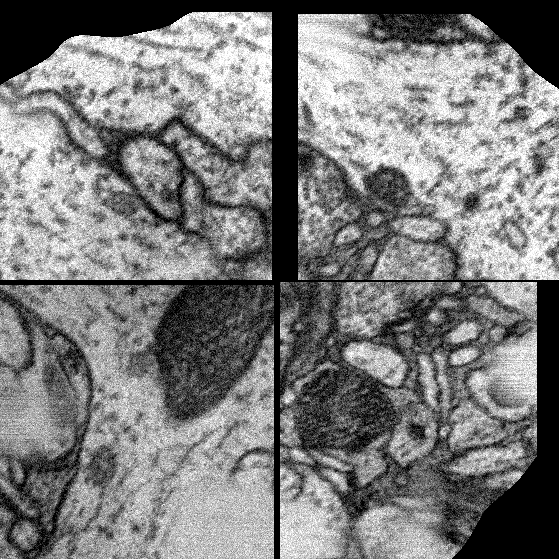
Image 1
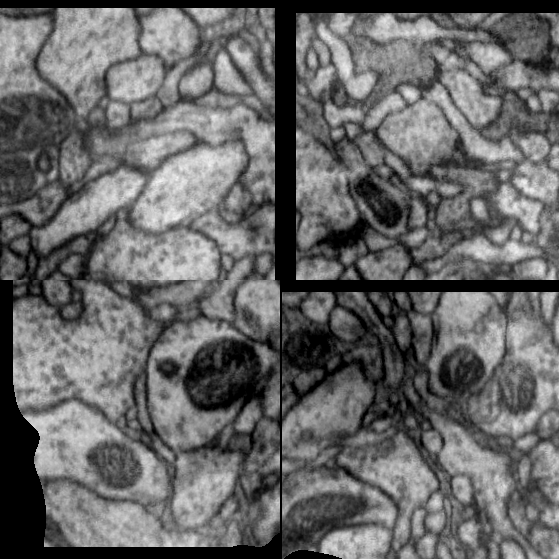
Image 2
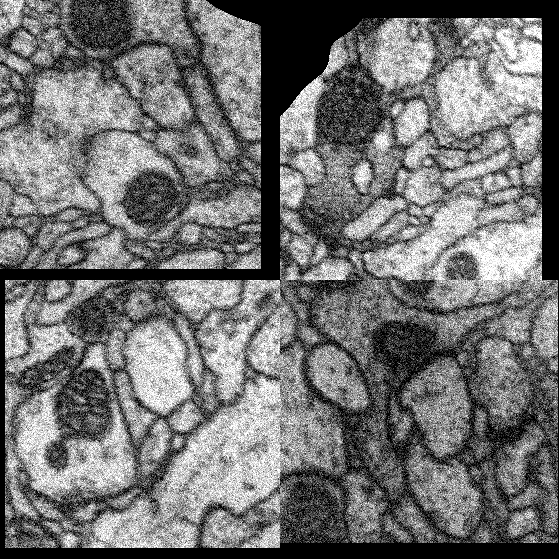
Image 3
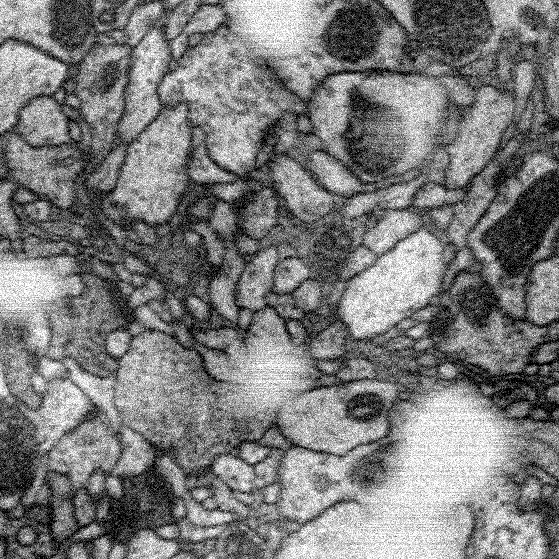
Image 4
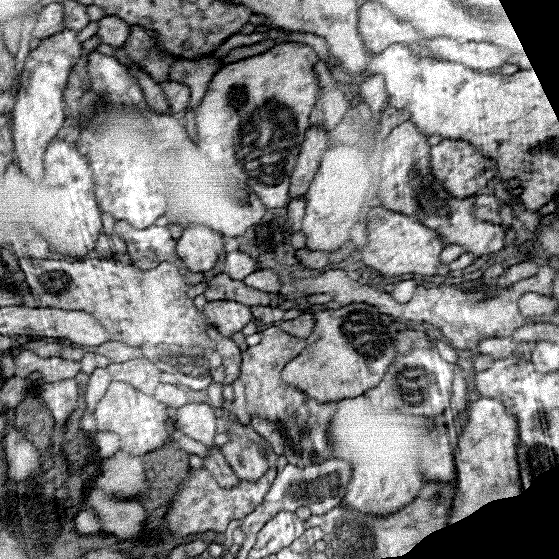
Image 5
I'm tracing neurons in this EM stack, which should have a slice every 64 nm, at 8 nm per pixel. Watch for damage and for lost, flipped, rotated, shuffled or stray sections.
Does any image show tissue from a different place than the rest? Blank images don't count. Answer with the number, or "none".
1

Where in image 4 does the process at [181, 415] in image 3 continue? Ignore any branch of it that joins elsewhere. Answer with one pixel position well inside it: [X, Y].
[431, 195]

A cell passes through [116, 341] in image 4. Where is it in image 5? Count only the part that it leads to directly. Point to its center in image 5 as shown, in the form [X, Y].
[104, 444]

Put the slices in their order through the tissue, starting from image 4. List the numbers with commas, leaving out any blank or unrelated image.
4, 2, 5, 3

